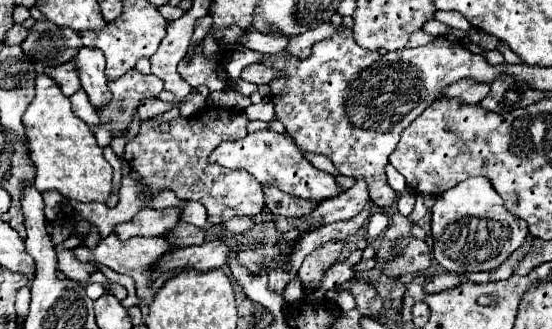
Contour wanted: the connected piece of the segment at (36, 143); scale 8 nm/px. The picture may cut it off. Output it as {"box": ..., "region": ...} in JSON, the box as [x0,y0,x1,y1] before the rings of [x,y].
{"box":[22,74,112,202],"region":[[[40,74],[36,78],[36,96],[22,116],[22,122],[26,126],[30,160],[36,166],[34,184],[40,192],[58,190],[62,196],[78,202],[106,202],[110,198],[112,166],[106,162],[88,124],[74,116],[70,98],[62,94],[50,76]]]}

